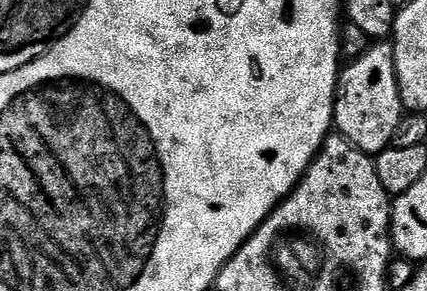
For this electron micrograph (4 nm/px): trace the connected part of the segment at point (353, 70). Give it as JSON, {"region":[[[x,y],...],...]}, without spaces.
{"region":[[[381,41],[370,46],[357,59],[346,62],[340,68],[337,76],[337,100],[333,106],[335,127],[345,138],[363,153],[376,156],[381,151],[386,151],[395,137],[395,128],[399,125],[403,114],[401,98],[399,97],[399,85],[395,77],[395,65],[393,64],[393,48],[388,42]]]}

